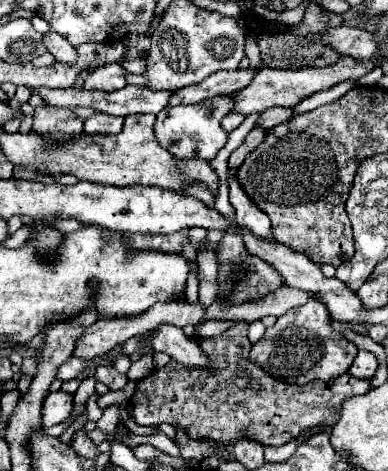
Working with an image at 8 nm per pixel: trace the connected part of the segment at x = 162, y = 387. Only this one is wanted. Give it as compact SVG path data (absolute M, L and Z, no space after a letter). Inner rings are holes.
M246 322L234 324L216 338L200 338L200 348L212 358L212 362L216 362L218 372L210 376L198 370L184 370L178 362L154 368L150 376L140 380L130 402L134 408L134 420L140 426L168 422L188 430L192 438L208 438L212 442L222 442L228 448L232 448L234 440L240 436L252 436L264 446L282 446L306 428L320 424L334 426L342 402L366 394L372 388L368 378L354 378L348 372L328 382L310 382L308 386L290 386L272 380L272 376L264 374L260 366L250 364L248 360L252 344L248 340Z

